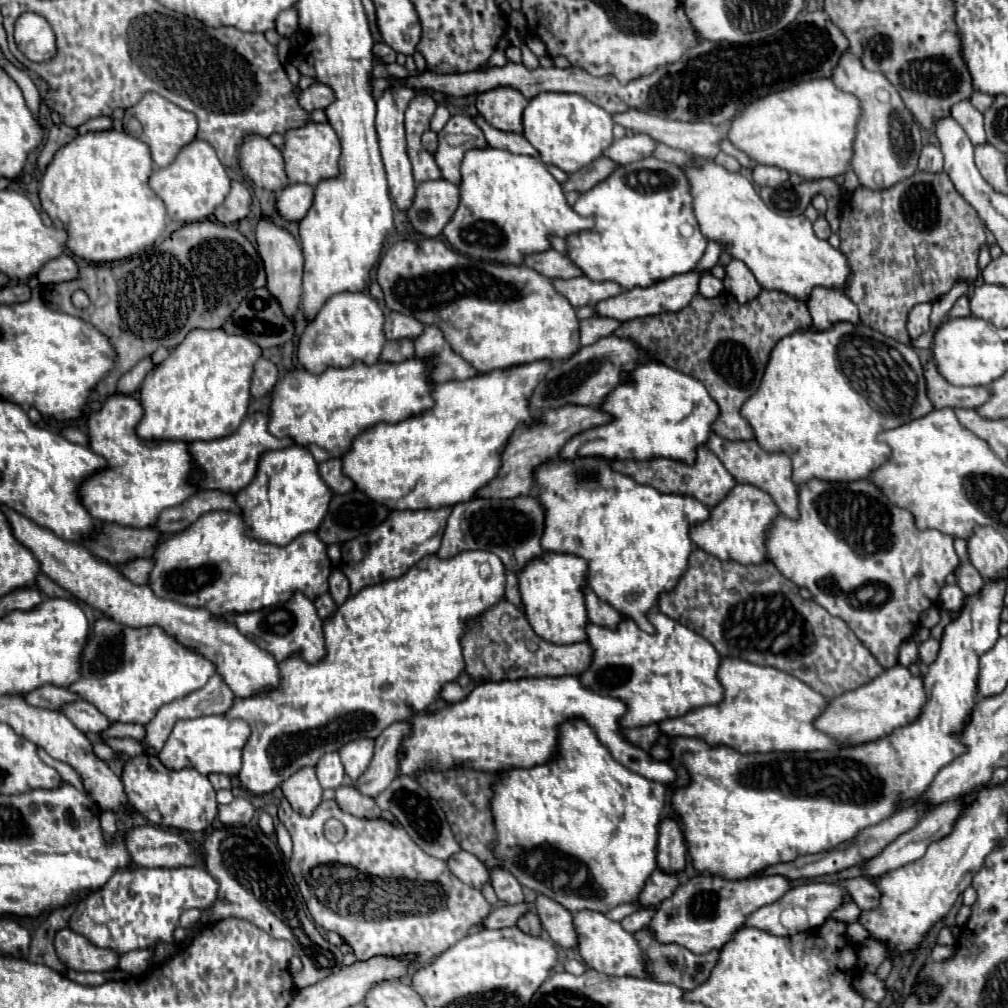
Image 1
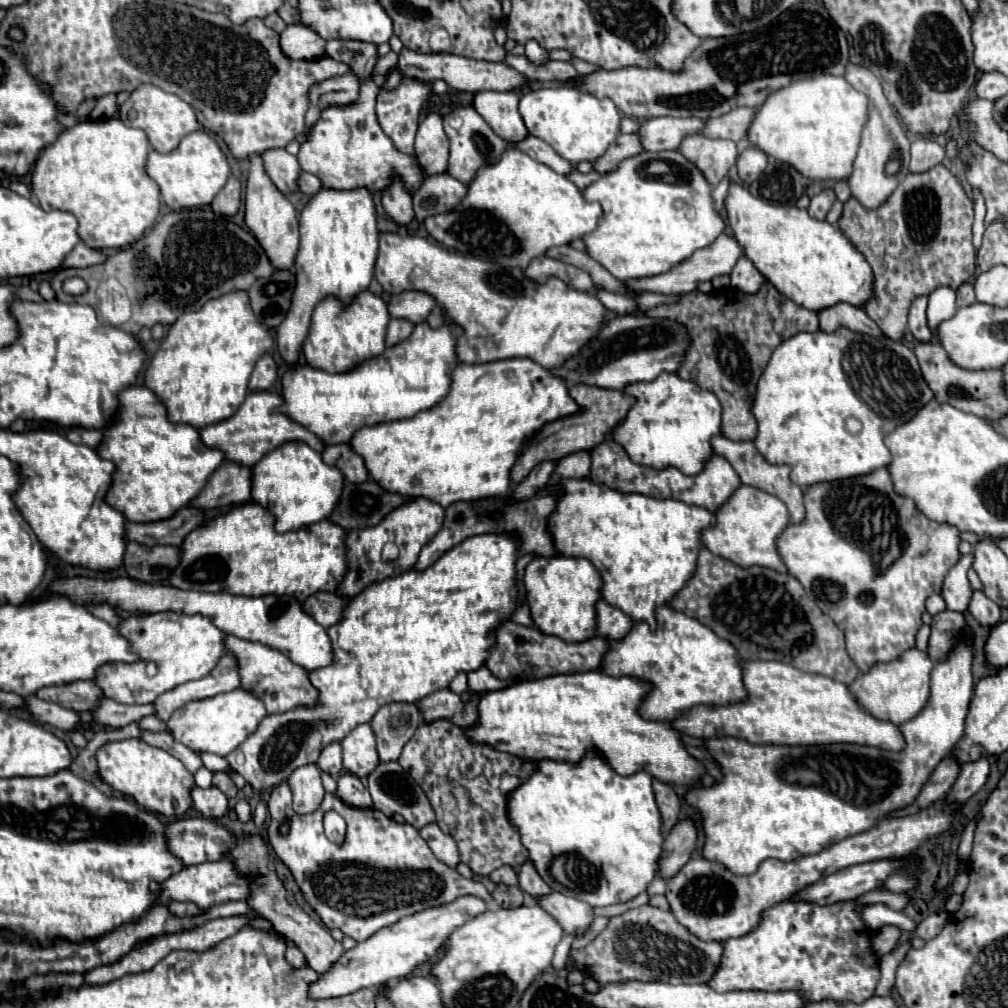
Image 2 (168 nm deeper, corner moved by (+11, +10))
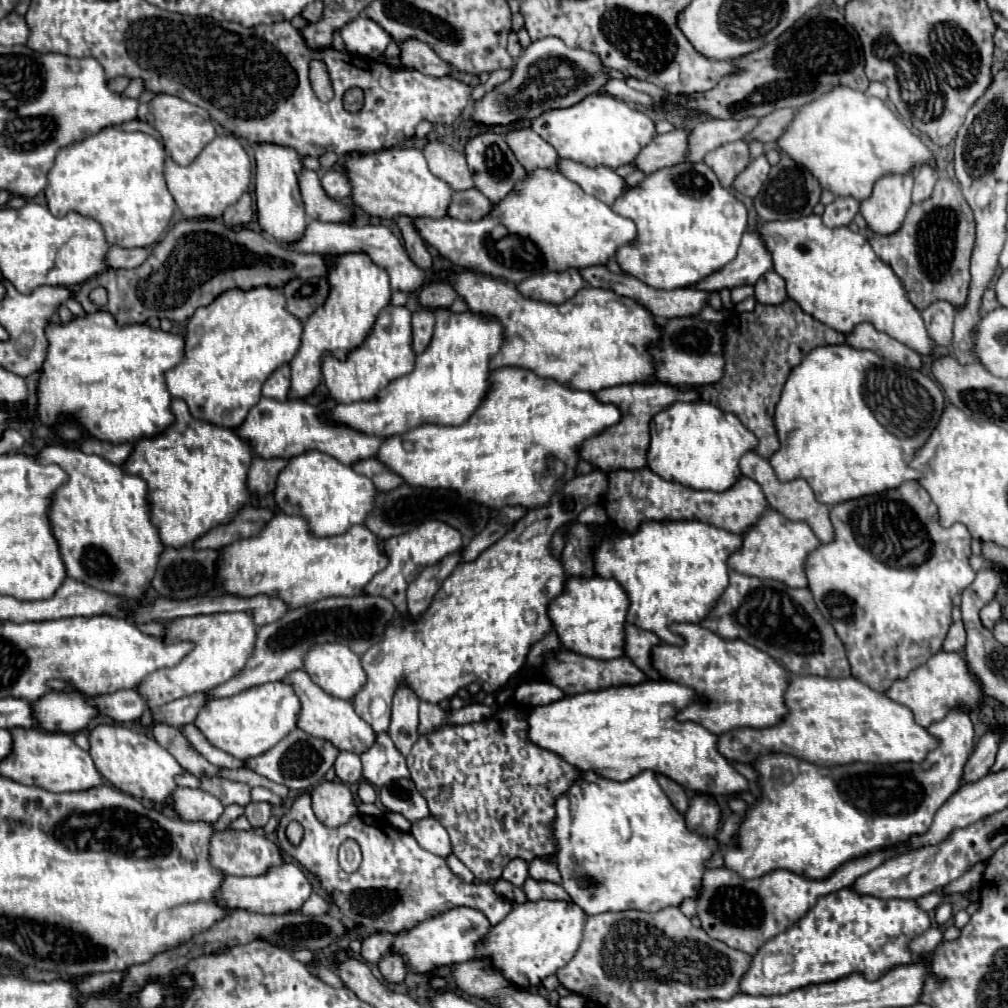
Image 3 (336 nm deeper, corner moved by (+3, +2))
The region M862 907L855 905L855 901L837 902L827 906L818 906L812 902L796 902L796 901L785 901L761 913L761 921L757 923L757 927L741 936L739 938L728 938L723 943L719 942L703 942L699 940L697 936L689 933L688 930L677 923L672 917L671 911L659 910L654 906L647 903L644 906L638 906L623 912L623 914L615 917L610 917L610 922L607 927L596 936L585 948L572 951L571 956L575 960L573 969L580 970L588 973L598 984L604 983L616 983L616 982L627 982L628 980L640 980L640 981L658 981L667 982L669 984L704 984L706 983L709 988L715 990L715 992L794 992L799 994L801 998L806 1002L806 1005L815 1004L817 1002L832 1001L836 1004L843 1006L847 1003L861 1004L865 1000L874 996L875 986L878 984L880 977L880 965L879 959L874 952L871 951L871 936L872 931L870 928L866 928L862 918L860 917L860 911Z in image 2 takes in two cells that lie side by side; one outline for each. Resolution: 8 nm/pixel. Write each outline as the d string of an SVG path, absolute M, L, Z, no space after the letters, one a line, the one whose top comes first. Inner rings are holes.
M785 901L776 904L761 913L761 921L757 923L757 927L751 930L751 932L739 938L728 938L724 940L722 943L723 955L721 955L717 970L715 970L715 973L713 973L709 981L706 982L706 985L719 993L740 991L769 993L794 992L801 996L804 1002L806 1002L806 1005L824 1001L832 1001L840 1006L847 1003L861 1004L871 998L871 996L874 996L875 986L878 984L880 977L879 959L877 955L871 951L870 941L873 932L870 928L866 928L864 922L862 922L862 918L860 917L860 911L862 911L862 909L862 907L855 905L855 901L837 902L827 906L818 906L818 904L813 904L812 902L796 901Z
M647 903L610 917L607 927L585 948L572 951L573 969L588 973L598 984L628 980L669 984L704 984L709 981L723 955L719 942L703 942L677 923L671 911Z

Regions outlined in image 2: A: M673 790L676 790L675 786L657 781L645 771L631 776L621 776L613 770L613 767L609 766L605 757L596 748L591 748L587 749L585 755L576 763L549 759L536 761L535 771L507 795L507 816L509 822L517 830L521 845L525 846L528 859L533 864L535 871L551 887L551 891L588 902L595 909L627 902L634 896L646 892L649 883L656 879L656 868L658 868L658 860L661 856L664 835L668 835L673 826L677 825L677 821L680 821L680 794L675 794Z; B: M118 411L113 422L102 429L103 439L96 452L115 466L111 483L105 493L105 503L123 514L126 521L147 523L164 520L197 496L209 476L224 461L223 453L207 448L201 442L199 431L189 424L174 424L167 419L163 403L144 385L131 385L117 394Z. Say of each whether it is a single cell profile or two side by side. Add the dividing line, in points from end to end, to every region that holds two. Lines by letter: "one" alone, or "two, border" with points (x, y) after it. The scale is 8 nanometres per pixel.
A: two, border (654, 779), (651, 787), (660, 813), (661, 831), (664, 834)
B: one

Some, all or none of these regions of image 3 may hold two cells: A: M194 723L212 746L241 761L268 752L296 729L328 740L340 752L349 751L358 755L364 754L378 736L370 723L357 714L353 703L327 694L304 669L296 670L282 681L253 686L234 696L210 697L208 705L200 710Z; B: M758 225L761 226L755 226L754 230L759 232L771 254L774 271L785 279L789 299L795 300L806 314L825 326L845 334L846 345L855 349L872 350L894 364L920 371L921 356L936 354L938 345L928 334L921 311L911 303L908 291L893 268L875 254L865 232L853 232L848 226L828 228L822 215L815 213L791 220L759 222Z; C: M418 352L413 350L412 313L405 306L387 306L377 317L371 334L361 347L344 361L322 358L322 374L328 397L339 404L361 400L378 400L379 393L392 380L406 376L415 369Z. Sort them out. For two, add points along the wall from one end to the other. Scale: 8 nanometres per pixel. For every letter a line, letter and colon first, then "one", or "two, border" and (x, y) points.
A: two, border (281, 681), (288, 682), (292, 686), (300, 701), (300, 713), (297, 721), (298, 728)
B: two, border (846, 335), (859, 323), (867, 322), (878, 331), (884, 331), (901, 341), (920, 356)
C: one

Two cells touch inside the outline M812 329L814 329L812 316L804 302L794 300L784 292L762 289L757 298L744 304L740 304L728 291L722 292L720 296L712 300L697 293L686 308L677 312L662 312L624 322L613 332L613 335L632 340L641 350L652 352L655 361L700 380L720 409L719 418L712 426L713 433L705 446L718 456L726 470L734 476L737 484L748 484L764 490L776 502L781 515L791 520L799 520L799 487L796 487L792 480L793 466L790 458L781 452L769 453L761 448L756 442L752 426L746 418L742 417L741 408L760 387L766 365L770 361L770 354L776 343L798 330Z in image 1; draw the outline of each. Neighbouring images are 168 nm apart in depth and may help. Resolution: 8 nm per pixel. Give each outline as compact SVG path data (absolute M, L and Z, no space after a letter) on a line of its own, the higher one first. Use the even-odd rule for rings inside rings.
M762 289L757 298L744 304L740 304L728 291L722 292L712 300L697 293L686 308L624 322L613 335L632 340L641 350L652 352L655 361L700 380L720 409L719 418L712 426L713 433L730 441L748 441L755 440L754 430L748 420L742 417L741 408L760 387L772 349L785 336L798 330L812 329L814 329L812 316L804 302L794 300L784 292Z
M712 433L705 444L718 456L726 470L734 476L737 484L748 484L764 490L776 502L781 515L799 520L799 487L792 480L793 466L790 458L781 452L766 452L755 440L730 441Z

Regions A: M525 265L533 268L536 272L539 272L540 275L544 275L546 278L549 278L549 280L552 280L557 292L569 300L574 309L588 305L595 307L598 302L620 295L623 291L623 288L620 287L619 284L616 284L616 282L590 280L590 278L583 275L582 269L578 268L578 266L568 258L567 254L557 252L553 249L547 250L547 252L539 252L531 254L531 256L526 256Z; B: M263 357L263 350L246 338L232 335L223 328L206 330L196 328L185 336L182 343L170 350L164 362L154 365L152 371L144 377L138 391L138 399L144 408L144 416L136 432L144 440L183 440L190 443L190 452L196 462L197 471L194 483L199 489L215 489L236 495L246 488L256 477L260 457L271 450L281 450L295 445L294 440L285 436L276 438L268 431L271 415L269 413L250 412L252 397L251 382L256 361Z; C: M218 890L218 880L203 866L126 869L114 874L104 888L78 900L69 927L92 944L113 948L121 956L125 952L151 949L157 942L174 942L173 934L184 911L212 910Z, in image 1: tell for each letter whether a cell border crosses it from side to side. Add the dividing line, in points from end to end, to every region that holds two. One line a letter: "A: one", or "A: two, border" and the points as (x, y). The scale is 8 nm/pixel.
A: two, border (583, 275), (570, 278), (556, 278), (553, 281)
B: two, border (250, 412), (229, 435), (209, 440), (196, 439), (190, 443)
C: one

